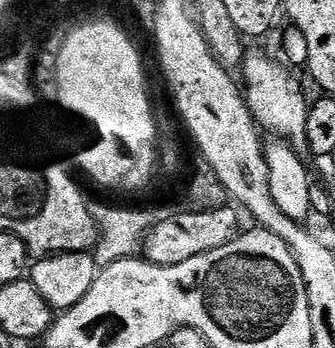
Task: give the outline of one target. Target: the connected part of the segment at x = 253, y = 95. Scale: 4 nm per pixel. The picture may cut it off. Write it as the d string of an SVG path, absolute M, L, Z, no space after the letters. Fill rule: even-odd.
M259 50L253 51L252 54L250 51L244 57L241 74L243 74L242 85L245 87L247 107L264 131L275 132L277 134L274 135L280 139L288 140L303 156L309 152L307 140L309 102L308 99L305 100L298 80L291 74L293 72L284 63L281 64Z

